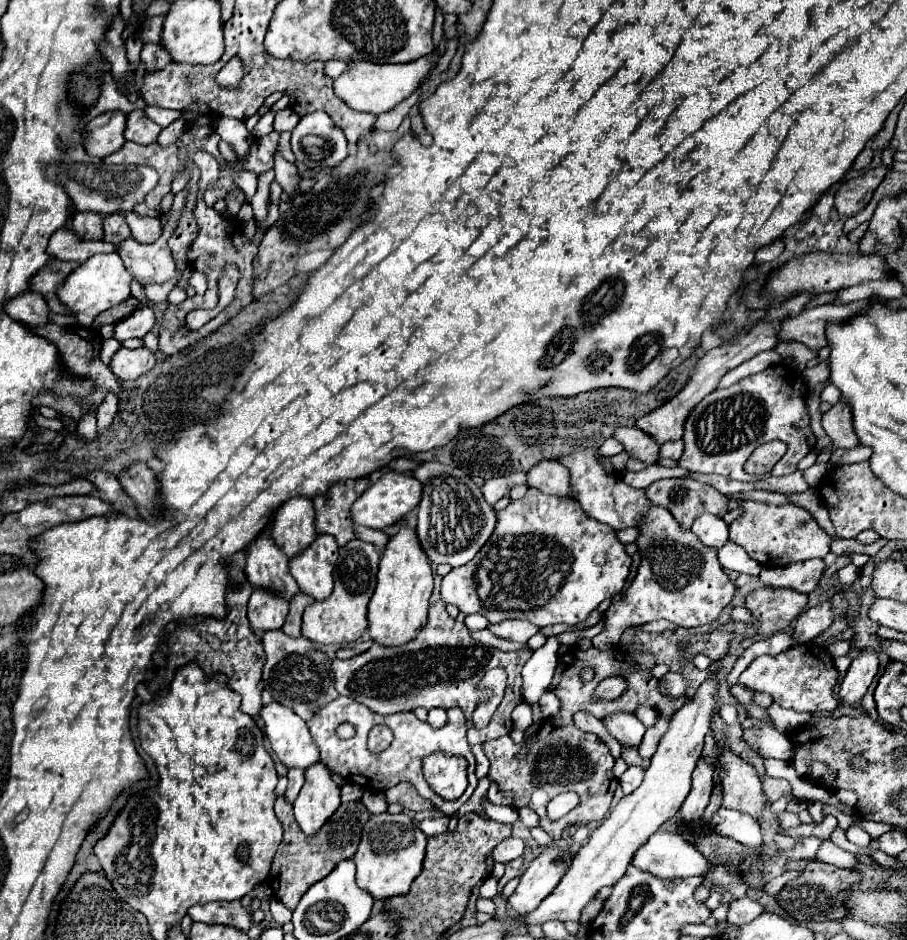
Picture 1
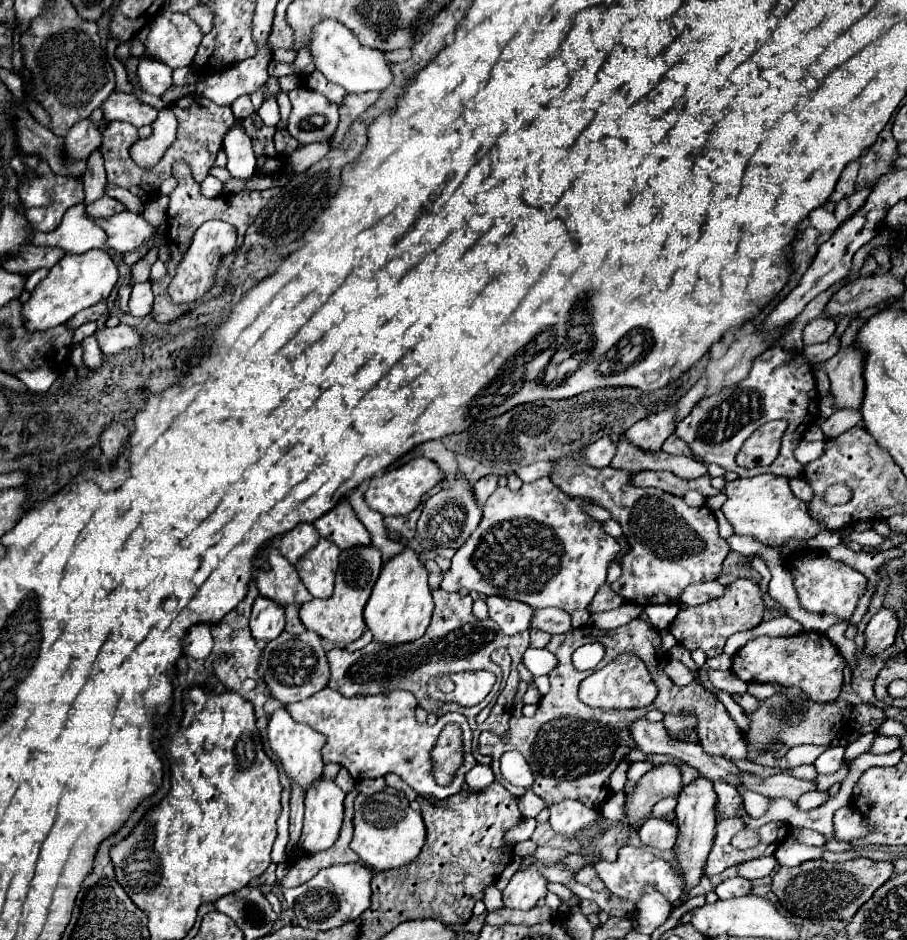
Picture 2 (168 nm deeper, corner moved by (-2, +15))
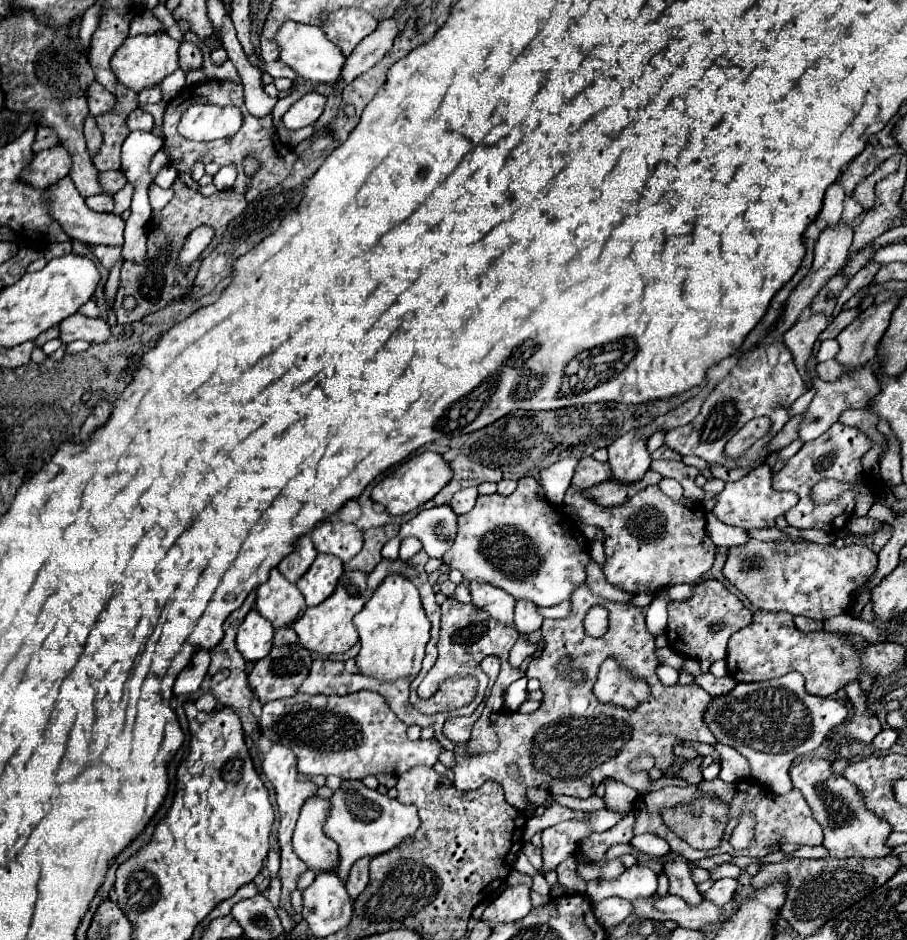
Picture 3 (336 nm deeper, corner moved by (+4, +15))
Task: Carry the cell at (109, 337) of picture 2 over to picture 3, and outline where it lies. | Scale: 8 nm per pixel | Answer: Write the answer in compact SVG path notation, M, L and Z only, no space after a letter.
M75 313L73 317L67 317L61 321L61 335L59 339L63 343L71 343L75 339L85 339L89 343L105 343L113 337L111 327L103 319L91 319L81 313Z

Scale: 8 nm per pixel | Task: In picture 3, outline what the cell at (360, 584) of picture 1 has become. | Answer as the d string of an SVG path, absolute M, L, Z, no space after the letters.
M343 571L341 581L337 583L337 589L315 607L307 607L305 613L291 625L299 637L299 641L317 653L331 655L331 653L345 653L349 647L357 643L357 631L351 623L353 615L359 613L367 601L367 577L369 573L361 571Z

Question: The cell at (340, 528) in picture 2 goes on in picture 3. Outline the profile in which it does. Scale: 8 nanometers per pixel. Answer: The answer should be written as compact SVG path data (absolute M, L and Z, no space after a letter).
M321 521L311 531L311 539L319 553L331 553L341 561L353 559L363 549L363 533L349 523Z

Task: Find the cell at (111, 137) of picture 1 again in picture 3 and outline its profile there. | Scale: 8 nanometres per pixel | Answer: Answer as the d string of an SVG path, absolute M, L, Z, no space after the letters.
M63 143L39 151L29 165L29 169L23 173L25 181L33 187L51 187L63 177L69 175L71 169L71 153L65 149Z

